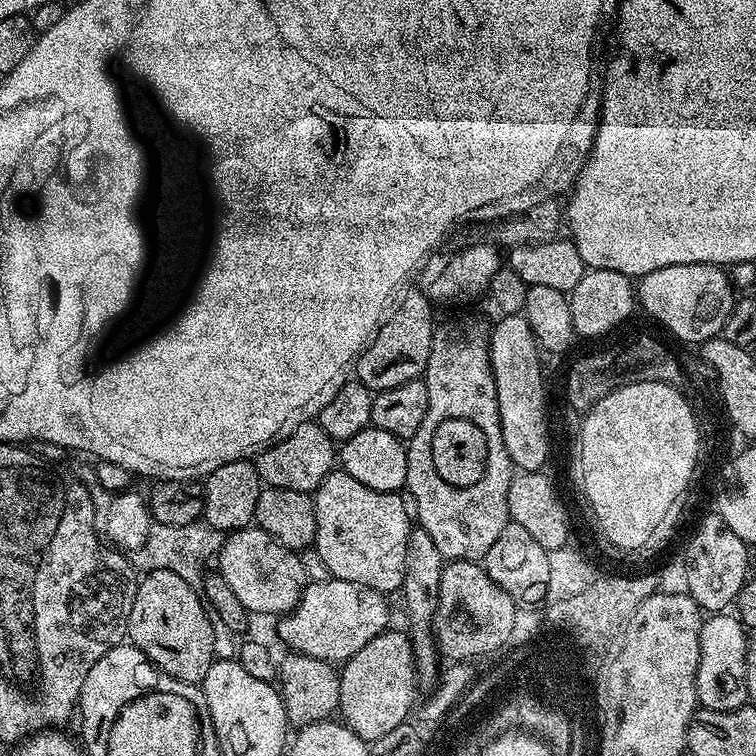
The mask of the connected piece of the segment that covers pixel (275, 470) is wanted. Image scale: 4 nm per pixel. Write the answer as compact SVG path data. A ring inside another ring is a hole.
M309 422L298 426L290 435L270 445L267 450L255 457L254 463L261 481L269 488L298 490L315 493L316 487L333 471L338 460L338 448L322 430L319 423Z

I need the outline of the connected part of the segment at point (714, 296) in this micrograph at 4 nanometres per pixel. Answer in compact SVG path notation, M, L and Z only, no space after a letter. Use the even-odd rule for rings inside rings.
M719 264L662 266L639 277L635 290L643 315L653 316L652 320L662 325L664 331L677 335L688 346L699 346L705 340L717 339L723 333L734 303L729 273Z

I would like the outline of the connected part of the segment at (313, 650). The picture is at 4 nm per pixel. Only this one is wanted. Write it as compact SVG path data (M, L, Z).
M323 579L311 581L304 587L293 611L277 621L278 634L291 651L340 664L366 646L370 639L387 631L390 612L383 593L372 591L360 583L346 582L345 579Z

